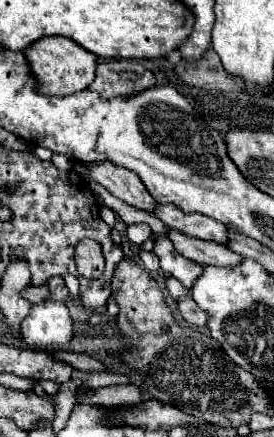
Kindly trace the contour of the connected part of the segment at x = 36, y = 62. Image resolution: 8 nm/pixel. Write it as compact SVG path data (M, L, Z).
M47 36L39 42L33 42L25 50L25 58L29 62L31 76L37 80L37 92L39 94L55 94L55 96L67 96L79 90L85 90L95 80L95 68L97 68L97 56L81 48L77 42L61 36Z

